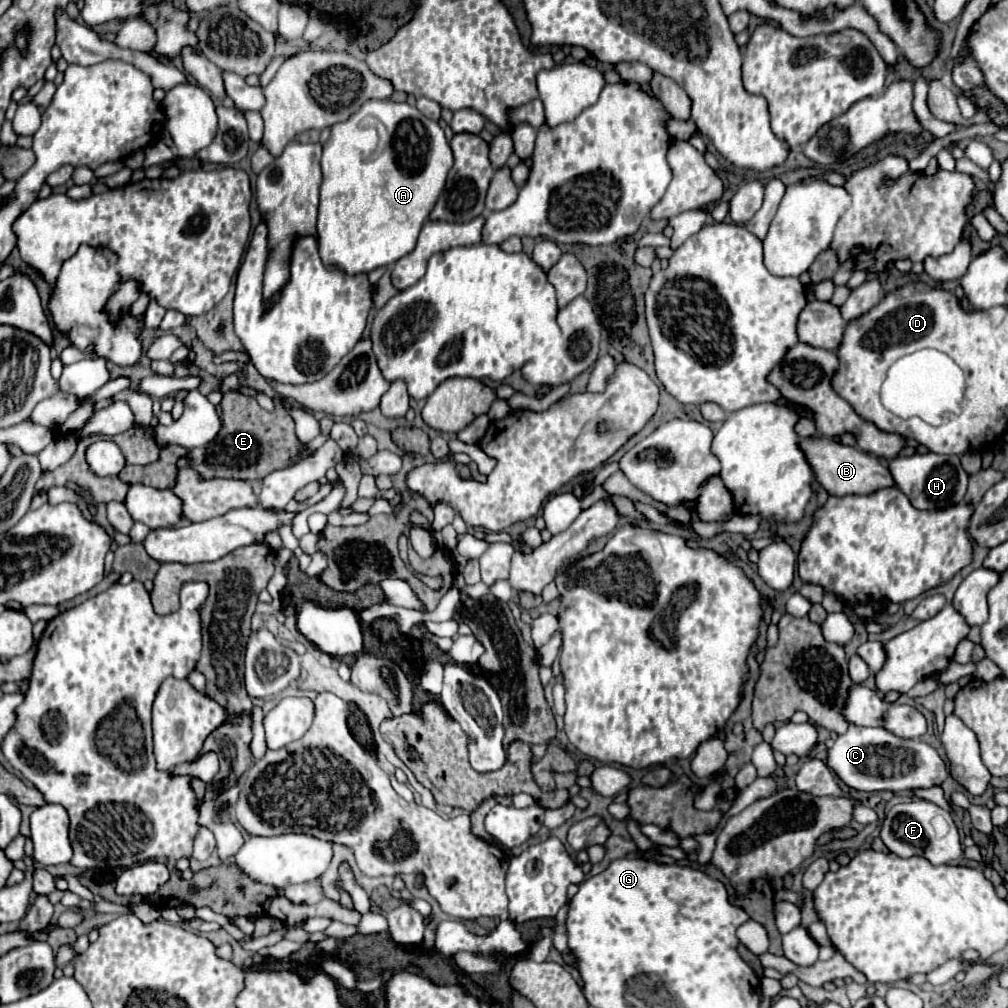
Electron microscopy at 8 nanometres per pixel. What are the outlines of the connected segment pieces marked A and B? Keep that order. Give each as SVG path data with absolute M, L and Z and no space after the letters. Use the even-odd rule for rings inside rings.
M369 99L363 107L353 113L347 121L335 123L331 127L331 137L323 145L323 183L321 183L321 201L319 201L319 217L317 217L317 241L319 255L329 269L343 269L345 273L369 273L371 269L391 265L411 253L415 247L421 225L427 221L443 185L449 169L453 167L453 151L445 139L443 129L437 121L425 117L417 107L409 103L395 103L391 99ZM363 117L377 117L387 133L389 143L381 155L375 159L361 159L361 153L355 153L355 143L351 145L351 137L355 131L355 123Z
M811 435L805 439L799 439L799 449L805 453L807 463L811 465L815 479L827 489L831 495L847 495L847 493L873 493L875 489L883 489L893 485L893 477L883 465L883 461L871 457L865 451L859 451L857 447L843 445L841 441L833 437L821 437Z

